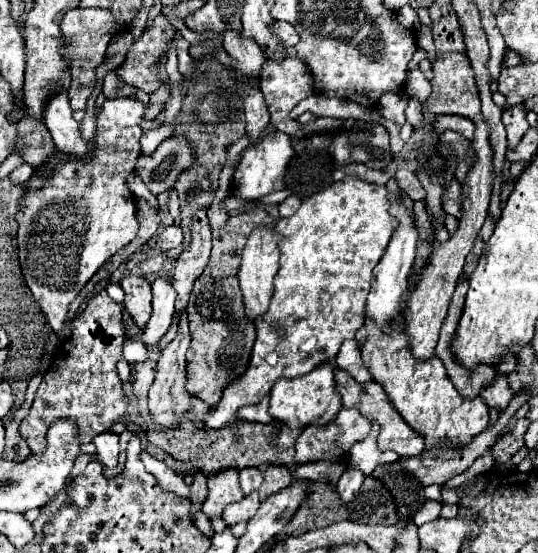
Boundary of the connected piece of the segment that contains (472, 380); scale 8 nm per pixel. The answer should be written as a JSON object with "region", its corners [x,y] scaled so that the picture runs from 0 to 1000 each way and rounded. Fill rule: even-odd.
{"region":[[[859,499],[848,524],[844,524],[844,535],[840,535],[840,546],[836,546],[836,557],[833,557],[833,571],[829,571],[829,579],[822,586],[822,597],[818,597],[810,644],[825,655],[825,662],[833,669],[833,680],[836,680],[840,694],[848,698],[848,705],[862,720],[881,720],[881,716],[892,712],[892,705],[903,691],[914,691],[918,665],[892,658],[881,669],[870,669],[866,662],[859,662],[848,651],[848,644],[836,633],[840,611],[848,604],[848,593],[851,593],[851,582],[855,582],[855,571],[859,571],[859,553],[862,553],[866,528],[870,528],[870,506]]]}

